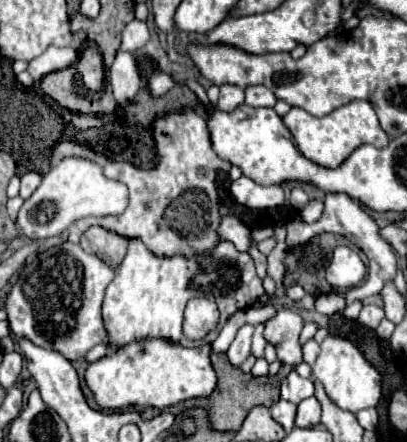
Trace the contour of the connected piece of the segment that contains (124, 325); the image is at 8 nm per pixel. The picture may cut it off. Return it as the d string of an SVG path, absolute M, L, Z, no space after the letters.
M131 239L127 255L117 269L115 279L109 283L101 307L103 325L107 331L107 345L111 349L125 347L133 341L165 339L183 347L197 347L199 341L183 337L183 309L193 297L207 297L217 303L221 311L221 327L237 311L251 307L263 295L261 279L255 273L255 265L249 253L239 253L233 243L221 241L209 255L185 259L185 257L155 257L141 241Z

